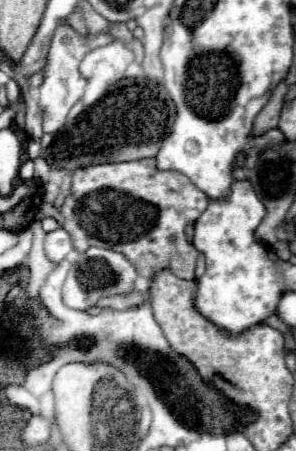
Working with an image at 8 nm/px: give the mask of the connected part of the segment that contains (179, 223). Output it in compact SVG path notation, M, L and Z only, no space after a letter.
M139 159L89 165L73 171L71 193L67 195L61 213L65 217L63 229L71 235L77 251L103 247L125 253L137 273L147 279L165 267L181 279L195 279L199 253L187 241L185 225L197 221L205 207L207 197L183 173L159 171L155 159Z

